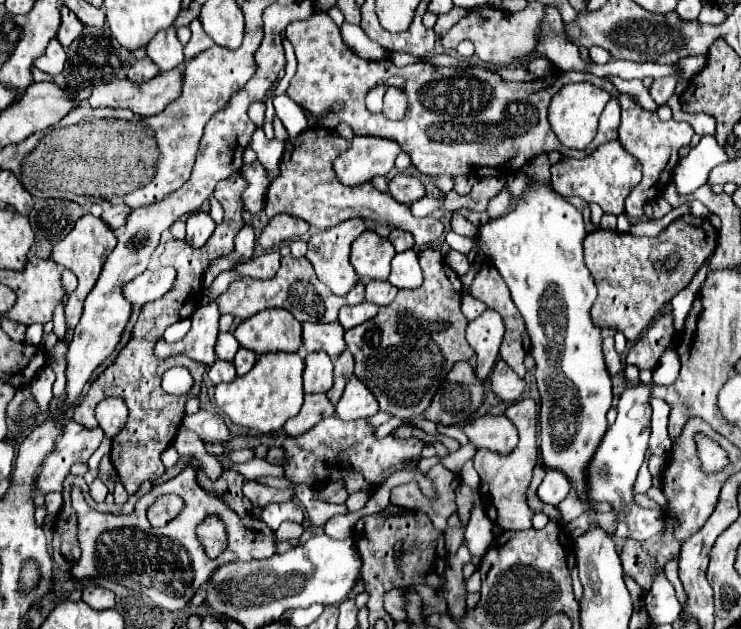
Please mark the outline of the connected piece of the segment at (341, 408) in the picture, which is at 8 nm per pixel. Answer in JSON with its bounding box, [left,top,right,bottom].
[335,377,379,421]

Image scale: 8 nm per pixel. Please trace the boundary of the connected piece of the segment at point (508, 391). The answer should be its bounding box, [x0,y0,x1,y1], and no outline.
[491,361,525,403]

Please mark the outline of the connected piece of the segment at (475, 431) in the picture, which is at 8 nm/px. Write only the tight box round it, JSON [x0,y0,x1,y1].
[463,415,517,453]

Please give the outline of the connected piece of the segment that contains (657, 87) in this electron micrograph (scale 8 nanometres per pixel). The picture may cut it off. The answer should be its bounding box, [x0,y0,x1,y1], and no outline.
[649,77,677,105]

